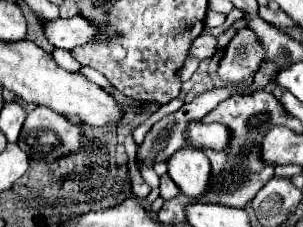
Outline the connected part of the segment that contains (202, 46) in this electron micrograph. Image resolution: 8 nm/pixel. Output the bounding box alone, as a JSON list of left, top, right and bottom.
[188,35,216,59]

